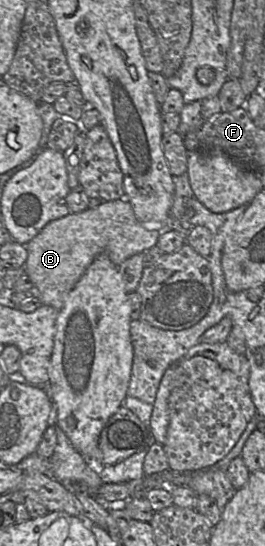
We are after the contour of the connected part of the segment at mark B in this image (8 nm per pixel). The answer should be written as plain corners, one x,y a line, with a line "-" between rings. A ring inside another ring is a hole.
128,200
103,202
97,208
70,213
47,223
25,245
28,257
24,269
38,291
42,304
61,310
67,294
98,255
106,254
119,266
127,258
156,246
159,237
158,230
143,227

